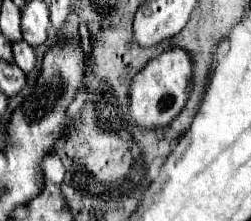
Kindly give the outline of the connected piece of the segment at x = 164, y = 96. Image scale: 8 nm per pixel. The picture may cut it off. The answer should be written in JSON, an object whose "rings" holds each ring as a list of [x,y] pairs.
{"rings":[[[171,47],[159,57],[151,59],[131,83],[131,117],[141,129],[159,129],[171,123],[185,107],[193,87],[193,59],[189,51]]]}

